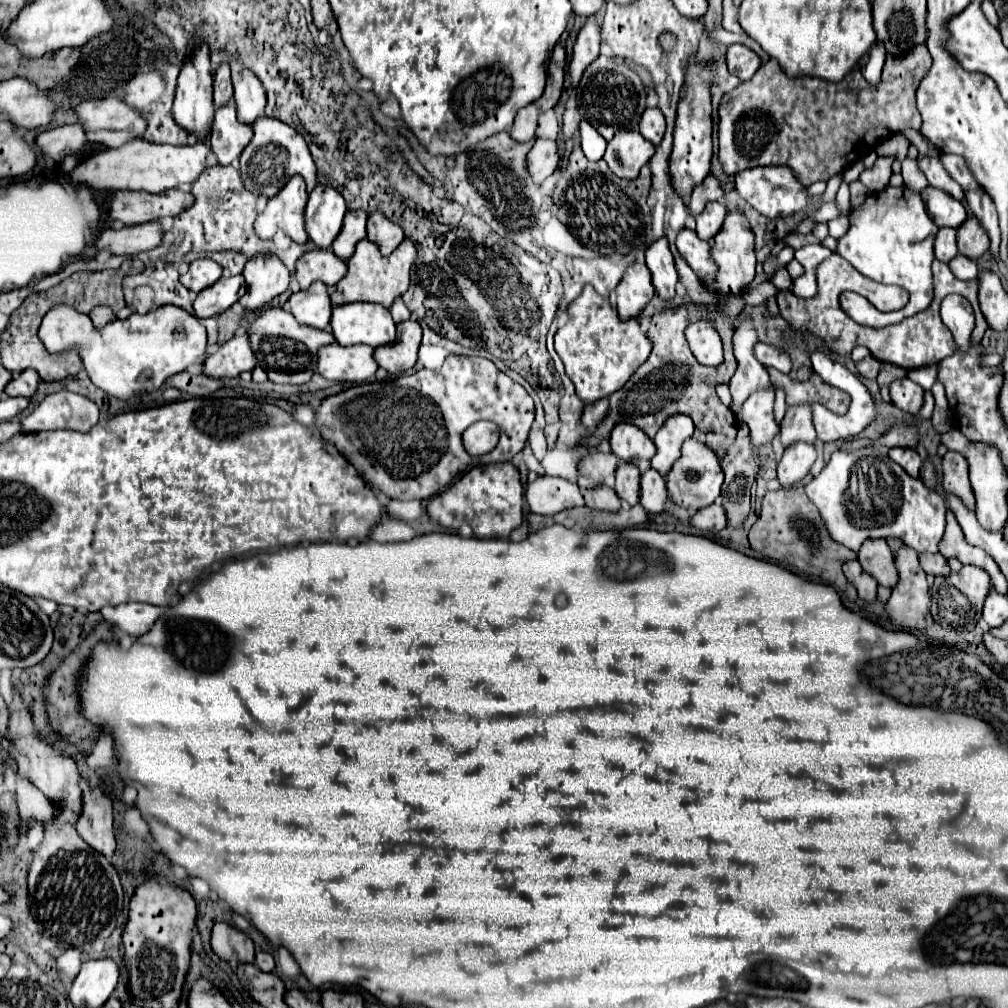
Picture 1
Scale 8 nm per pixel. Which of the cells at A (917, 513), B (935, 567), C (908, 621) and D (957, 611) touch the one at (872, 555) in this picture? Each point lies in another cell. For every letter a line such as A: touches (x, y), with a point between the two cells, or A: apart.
A: touches (870, 538)
B: apart
C: touches (897, 571)
D: apart

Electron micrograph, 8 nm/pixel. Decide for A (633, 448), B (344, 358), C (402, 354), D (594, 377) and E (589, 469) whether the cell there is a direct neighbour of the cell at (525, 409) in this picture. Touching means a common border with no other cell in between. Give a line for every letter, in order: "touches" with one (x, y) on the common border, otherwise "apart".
A: apart
B: touches (365, 382)
C: touches (398, 375)
D: apart
E: apart

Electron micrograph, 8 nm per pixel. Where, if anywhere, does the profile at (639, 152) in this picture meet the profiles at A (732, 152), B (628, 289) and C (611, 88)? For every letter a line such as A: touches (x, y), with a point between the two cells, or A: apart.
A: apart
B: apart
C: touches (622, 130)

